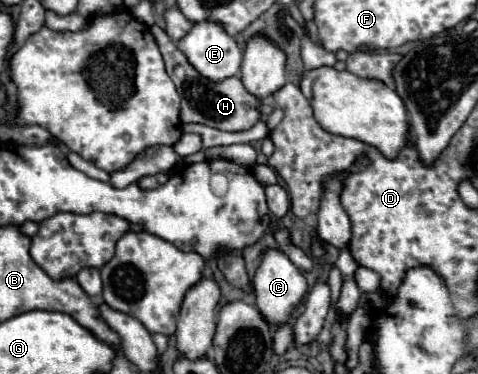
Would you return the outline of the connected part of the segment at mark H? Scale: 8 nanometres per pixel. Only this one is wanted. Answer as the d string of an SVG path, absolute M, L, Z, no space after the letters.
M153 25L151 33L161 49L167 73L177 85L177 91L181 93L181 121L183 123L203 123L203 125L223 129L223 131L245 131L245 129L251 129L259 121L259 109L257 109L259 99L255 99L255 95L245 91L239 77L229 77L221 83L213 83L201 77L187 63L185 55L175 47L175 41L159 25Z

